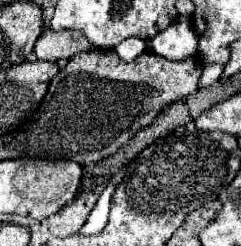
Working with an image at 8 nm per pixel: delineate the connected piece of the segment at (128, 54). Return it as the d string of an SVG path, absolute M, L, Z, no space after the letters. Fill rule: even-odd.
M129 37L129 39L125 39L121 45L117 45L115 51L117 51L117 55L119 55L123 61L133 61L137 55L141 55L141 53L147 51L147 43L141 41L139 37Z

